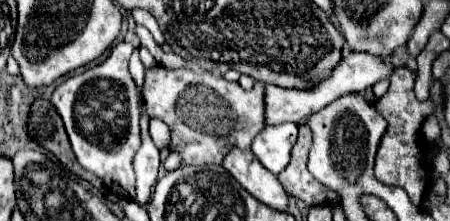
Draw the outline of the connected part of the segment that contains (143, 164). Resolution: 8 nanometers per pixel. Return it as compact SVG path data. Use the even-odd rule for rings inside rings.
M146 111L142 113L142 147L136 153L134 159L134 169L136 169L136 203L144 205L152 193L152 187L156 183L156 175L160 169L160 151L158 147L152 143L150 135L148 135L148 115Z

